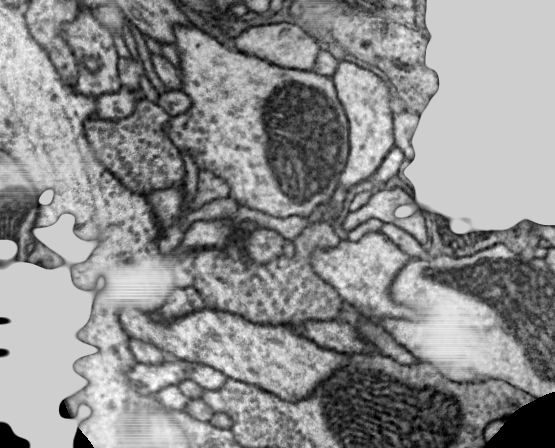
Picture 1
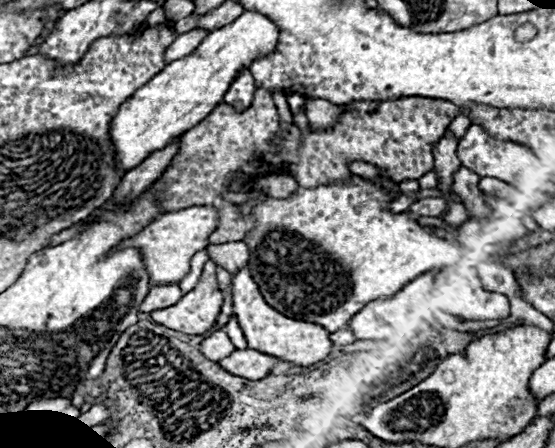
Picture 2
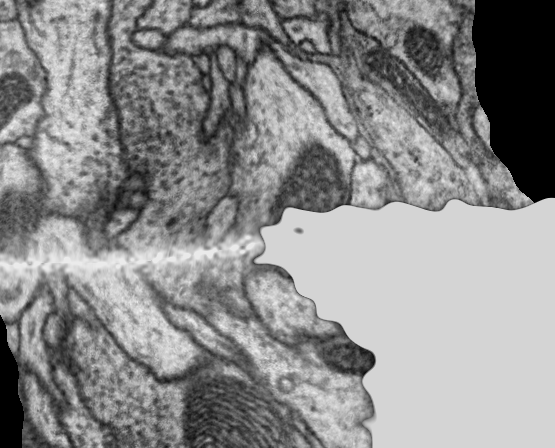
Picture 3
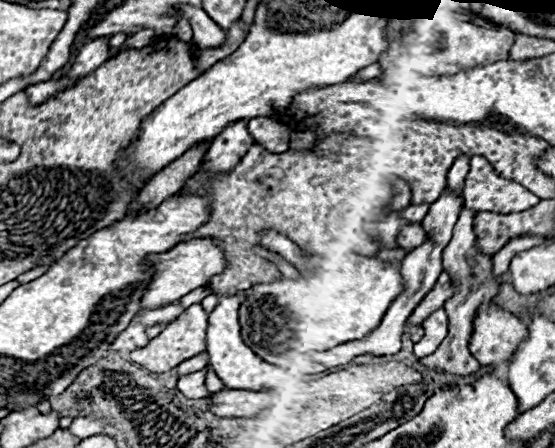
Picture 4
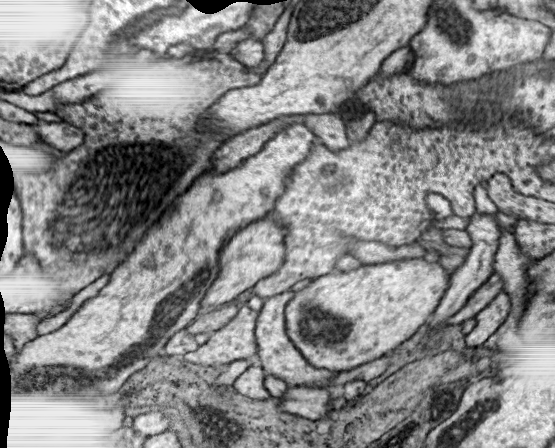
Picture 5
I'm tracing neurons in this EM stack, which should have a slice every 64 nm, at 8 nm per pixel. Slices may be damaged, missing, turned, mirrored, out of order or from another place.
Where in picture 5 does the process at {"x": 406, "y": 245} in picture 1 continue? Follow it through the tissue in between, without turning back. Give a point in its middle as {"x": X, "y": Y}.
{"x": 179, "y": 344}

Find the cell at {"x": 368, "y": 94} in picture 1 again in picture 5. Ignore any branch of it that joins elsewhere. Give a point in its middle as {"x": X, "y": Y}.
{"x": 282, "y": 359}

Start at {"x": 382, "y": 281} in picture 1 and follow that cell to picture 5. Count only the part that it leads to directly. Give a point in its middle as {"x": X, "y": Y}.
{"x": 249, "y": 257}

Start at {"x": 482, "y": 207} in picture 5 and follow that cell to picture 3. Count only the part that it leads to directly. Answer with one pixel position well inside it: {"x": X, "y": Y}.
{"x": 151, "y": 38}

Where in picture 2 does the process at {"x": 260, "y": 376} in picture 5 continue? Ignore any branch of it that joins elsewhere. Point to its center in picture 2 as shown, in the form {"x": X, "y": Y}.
{"x": 216, "y": 347}

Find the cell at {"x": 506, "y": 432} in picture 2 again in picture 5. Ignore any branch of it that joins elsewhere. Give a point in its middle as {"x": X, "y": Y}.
{"x": 521, "y": 407}

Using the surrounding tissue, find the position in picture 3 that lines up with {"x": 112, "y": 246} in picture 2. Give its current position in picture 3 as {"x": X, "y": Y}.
{"x": 313, "y": 378}

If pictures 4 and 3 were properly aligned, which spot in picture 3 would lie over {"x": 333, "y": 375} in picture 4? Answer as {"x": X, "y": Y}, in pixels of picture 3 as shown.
{"x": 372, "y": 134}

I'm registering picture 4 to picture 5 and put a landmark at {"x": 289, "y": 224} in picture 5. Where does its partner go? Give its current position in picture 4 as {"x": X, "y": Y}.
{"x": 234, "y": 234}

